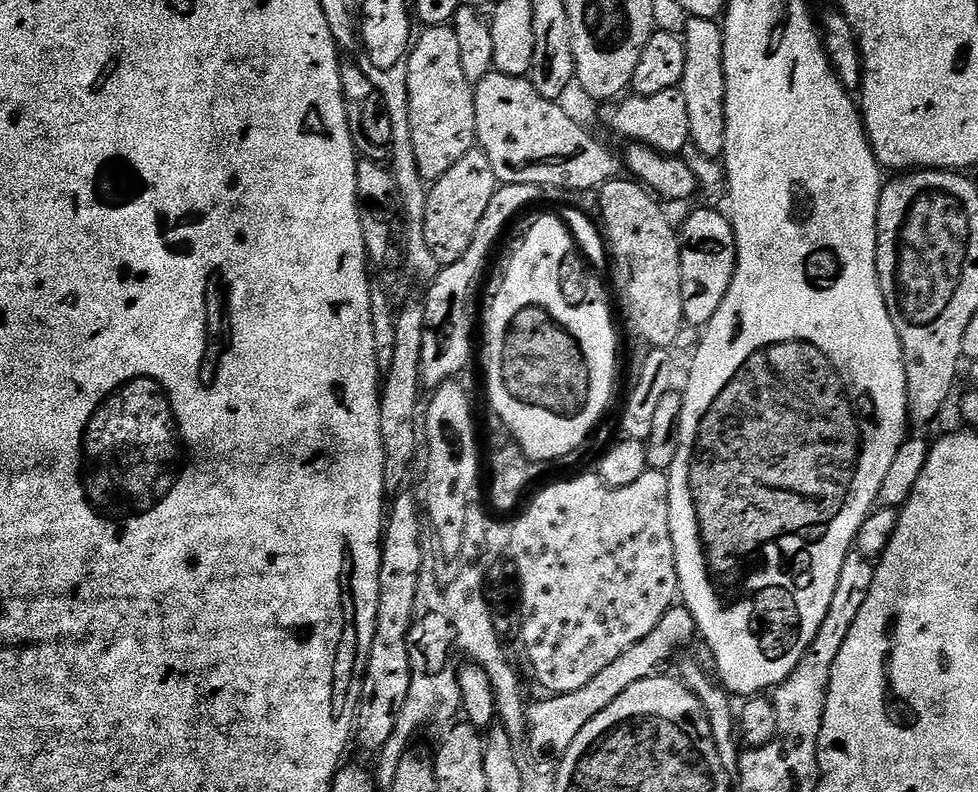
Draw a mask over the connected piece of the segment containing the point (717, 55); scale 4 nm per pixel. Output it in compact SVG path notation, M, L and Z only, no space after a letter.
M689 17L682 34L686 50L685 69L678 85L685 95L689 114L690 142L708 158L719 159L725 146L725 68L723 27L716 21Z

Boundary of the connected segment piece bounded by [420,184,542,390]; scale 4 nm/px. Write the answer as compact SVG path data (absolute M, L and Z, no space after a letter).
M505 184L497 187L494 198L490 198L490 207L478 230L474 230L474 242L470 250L453 264L443 265L440 273L432 280L428 288L428 297L423 297L425 306L425 332L422 334L422 354L420 383L425 389L435 390L441 384L457 379L456 376L468 364L472 356L472 291L488 264L488 251L496 244L496 239L504 232L504 227L523 210L542 196L542 189L536 184Z

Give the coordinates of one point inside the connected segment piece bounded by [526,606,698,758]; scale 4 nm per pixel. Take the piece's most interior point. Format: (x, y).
(553, 723)

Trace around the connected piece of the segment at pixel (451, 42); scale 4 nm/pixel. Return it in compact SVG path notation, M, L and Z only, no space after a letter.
M428 26L420 37L415 37L408 57L408 102L410 134L414 146L414 158L418 158L418 174L425 182L434 182L462 158L477 143L474 114L474 85L462 74L462 61L454 30L450 26Z

